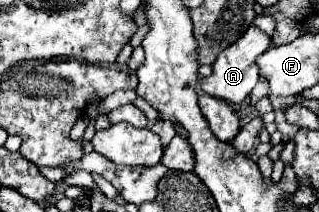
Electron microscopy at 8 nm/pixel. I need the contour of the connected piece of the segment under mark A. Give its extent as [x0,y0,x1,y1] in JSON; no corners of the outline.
[200,25,270,105]

